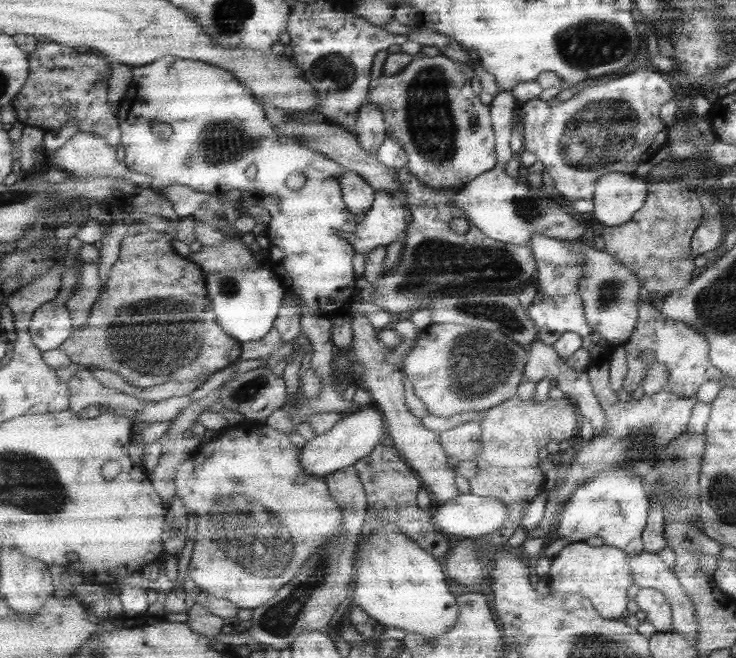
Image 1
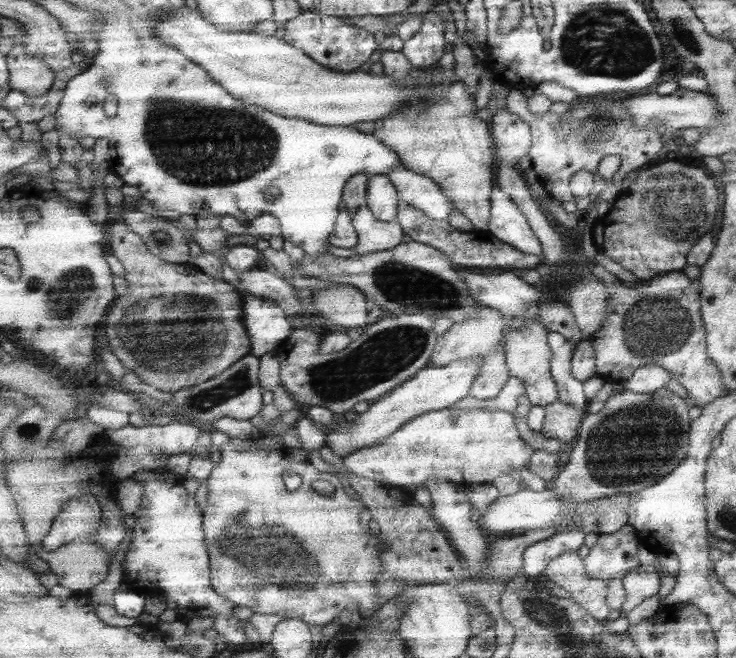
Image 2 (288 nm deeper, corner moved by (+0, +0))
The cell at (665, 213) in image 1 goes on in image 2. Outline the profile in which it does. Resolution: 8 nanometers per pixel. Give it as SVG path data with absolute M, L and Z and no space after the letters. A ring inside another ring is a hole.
M663 160L657 166L641 170L631 182L631 186L615 198L615 206L611 208L611 212L603 216L597 226L593 226L593 244L599 254L607 254L611 260L615 260L621 268L629 270L641 282L653 280L667 272L681 272L687 264L687 252L691 252L697 240L709 234L715 226L719 202L717 198L719 194L715 182L705 174L705 170Z

